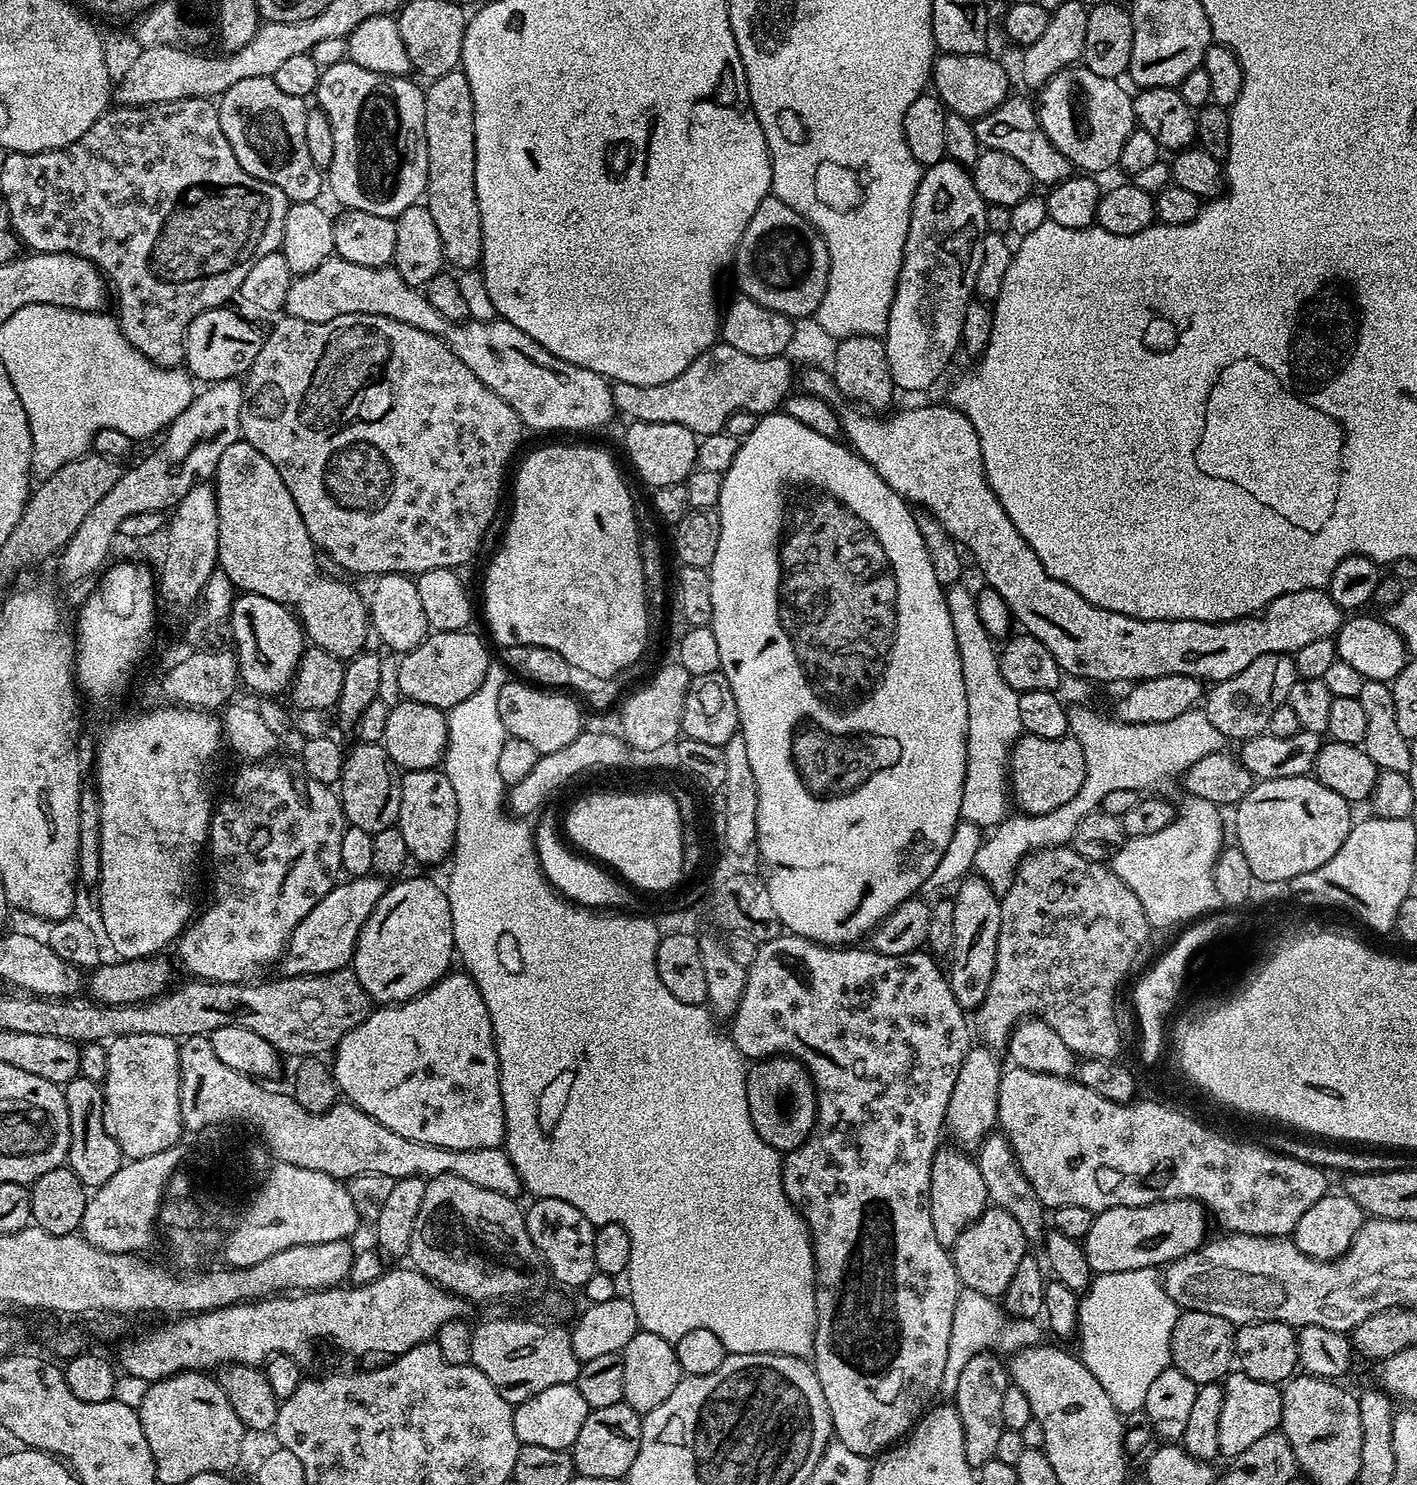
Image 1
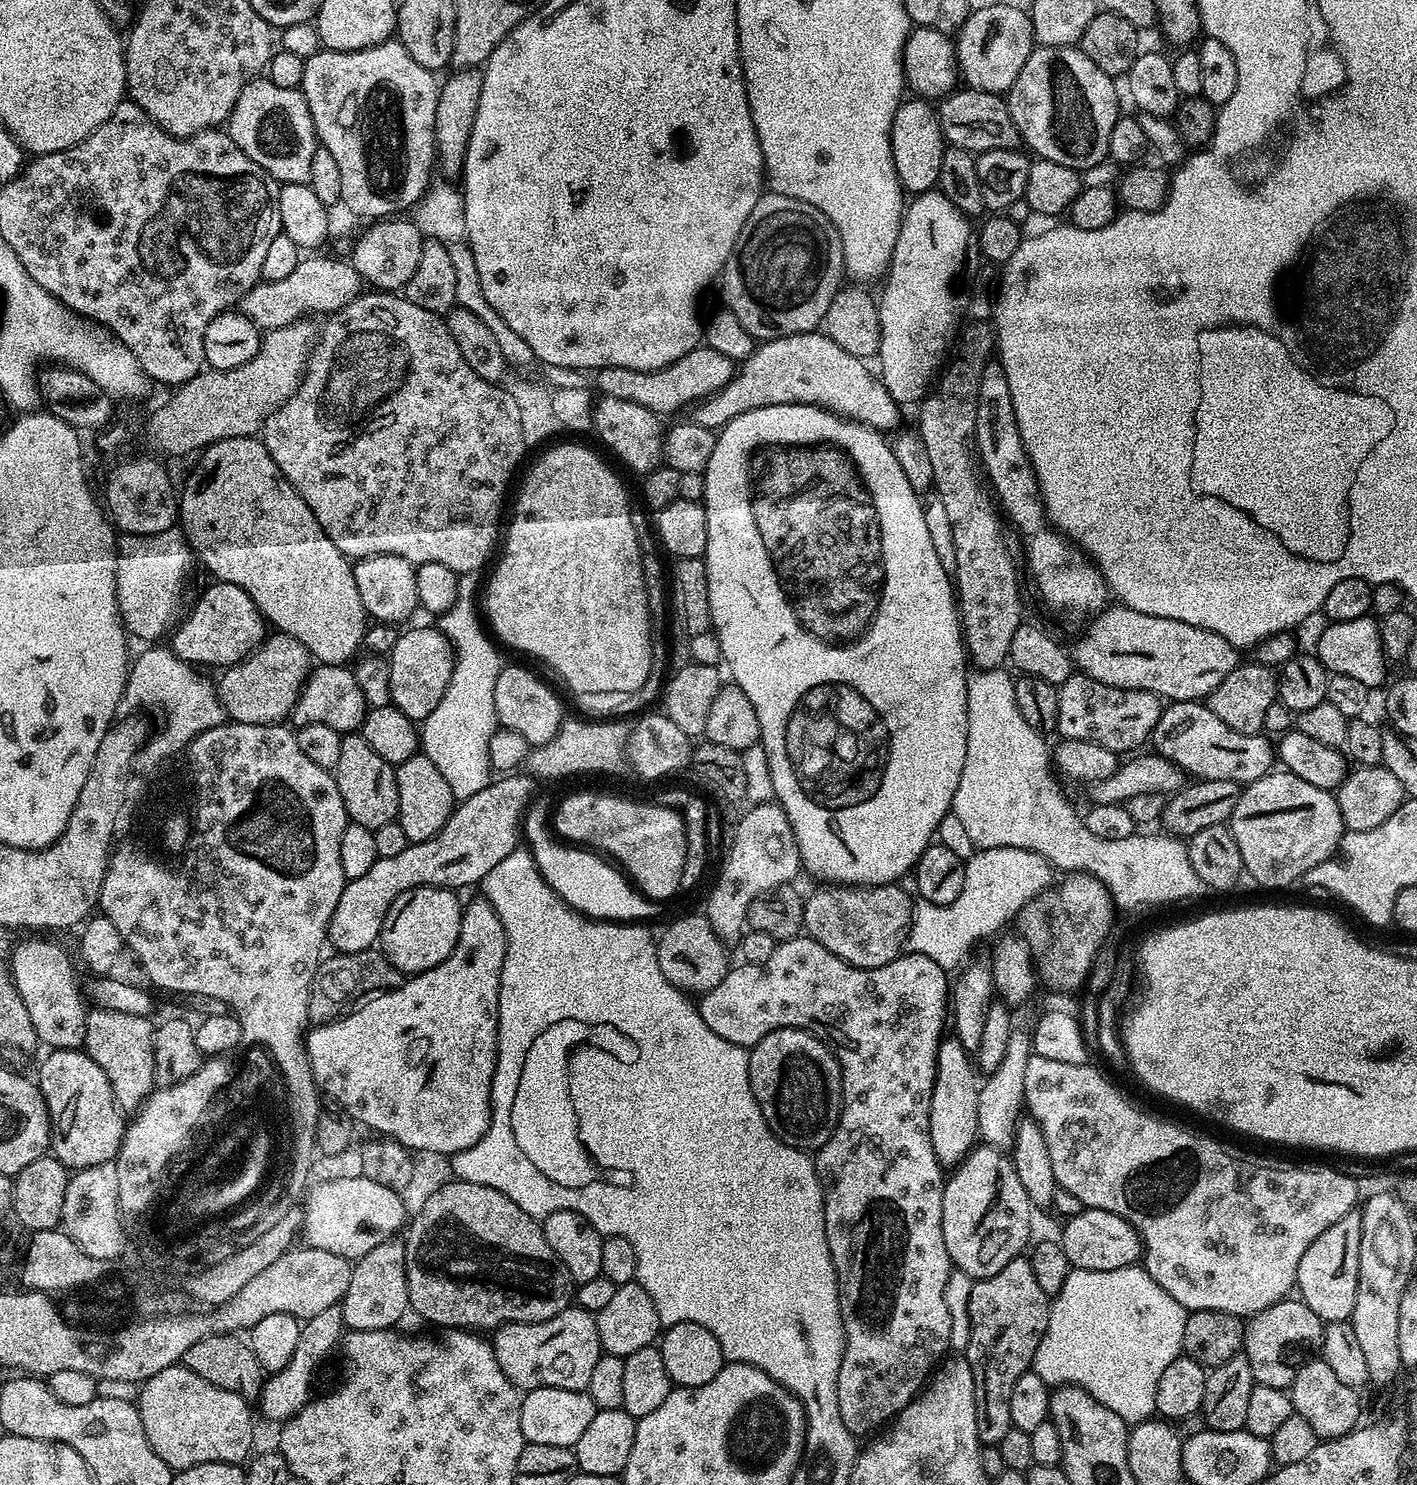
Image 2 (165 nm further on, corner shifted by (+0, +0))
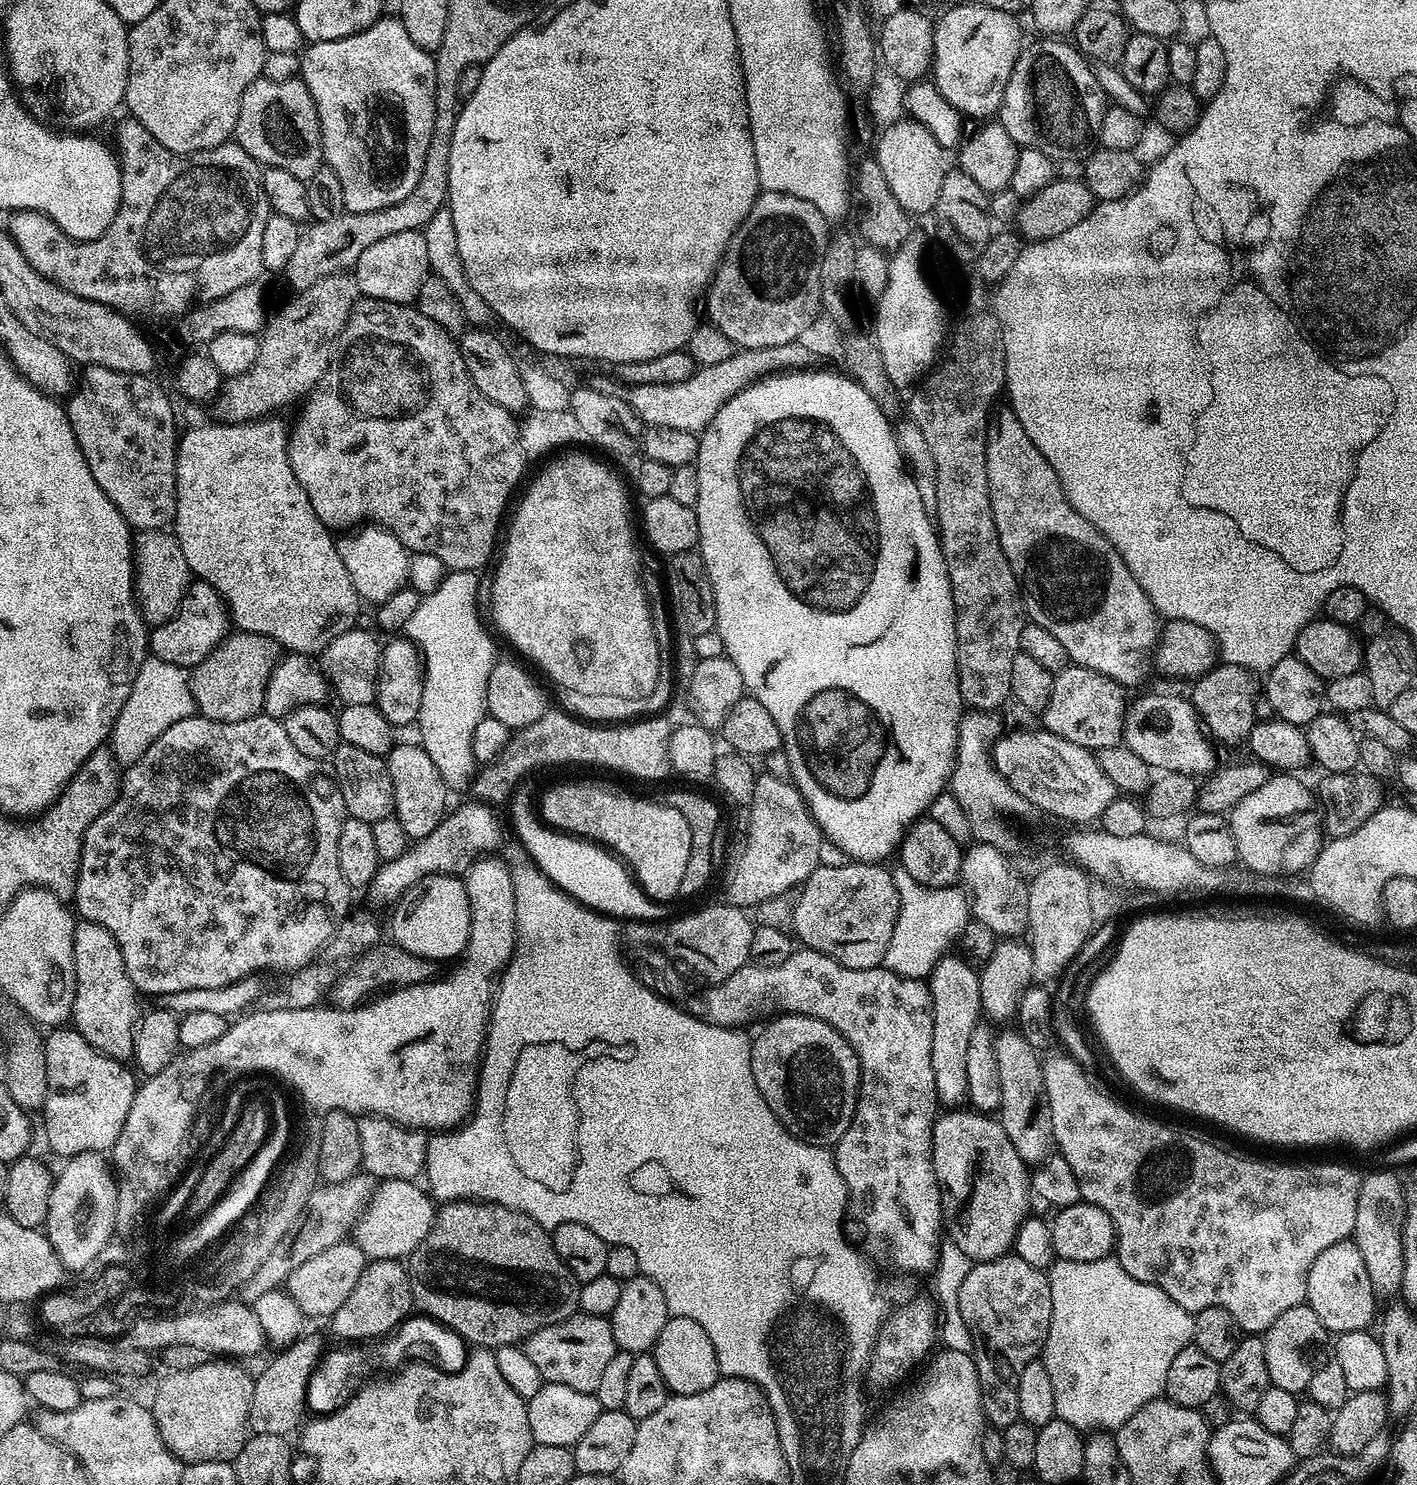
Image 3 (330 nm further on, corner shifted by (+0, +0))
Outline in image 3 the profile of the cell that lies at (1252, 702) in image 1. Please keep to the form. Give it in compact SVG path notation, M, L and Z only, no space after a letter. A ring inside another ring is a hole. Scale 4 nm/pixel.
M1217 663L1216 667L1211 668L1205 676L1199 677L1195 681L1196 684L1190 693L1192 704L1196 707L1196 715L1200 717L1203 727L1206 729L1207 735L1213 741L1222 743L1228 746L1240 745L1247 741L1250 730L1256 723L1254 714L1254 702L1257 698L1256 690L1254 690L1253 675L1245 668L1234 666L1233 664Z

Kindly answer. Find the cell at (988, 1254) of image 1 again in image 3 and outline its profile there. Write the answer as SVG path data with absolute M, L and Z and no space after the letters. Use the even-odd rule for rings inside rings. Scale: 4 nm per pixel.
M944 1110L937 1115L932 1127L932 1161L936 1181L940 1183L942 1197L942 1220L952 1234L951 1241L973 1262L993 1260L1009 1255L1016 1242L1016 1231L1030 1212L1030 1168L1014 1150L1006 1130L999 1119L975 1110Z

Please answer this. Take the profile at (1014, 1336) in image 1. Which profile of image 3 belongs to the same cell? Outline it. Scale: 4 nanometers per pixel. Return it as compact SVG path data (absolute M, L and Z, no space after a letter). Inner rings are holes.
M1112 1256L1098 1262L1070 1262L1057 1259L1047 1269L1052 1317L1042 1359L1054 1386L1054 1410L1059 1419L1081 1430L1115 1430L1142 1406L1157 1399L1166 1386L1166 1370L1178 1350L1193 1343L1193 1313L1187 1312L1170 1294L1130 1278Z

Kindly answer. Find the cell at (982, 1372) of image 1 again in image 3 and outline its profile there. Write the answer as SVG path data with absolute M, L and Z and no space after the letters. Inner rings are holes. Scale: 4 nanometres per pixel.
M1015 1254L973 1263L970 1274L966 1274L962 1282L962 1290L958 1290L958 1306L966 1321L966 1330L970 1330L971 1354L980 1379L984 1419L991 1427L1003 1430L1021 1420L1018 1410L1018 1381L1025 1366L1043 1353L1046 1334L1050 1330L1052 1303L1047 1271L1030 1266L1030 1262L1022 1262L1022 1258Z

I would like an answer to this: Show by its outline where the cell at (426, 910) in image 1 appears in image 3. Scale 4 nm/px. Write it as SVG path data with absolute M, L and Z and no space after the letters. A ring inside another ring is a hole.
M436 872L418 881L405 890L400 899L395 901L392 912L391 943L397 944L402 950L410 950L410 954L418 954L427 960L443 962L451 956L459 957L468 946L470 938L470 898L466 898L466 886L460 876L448 876Z

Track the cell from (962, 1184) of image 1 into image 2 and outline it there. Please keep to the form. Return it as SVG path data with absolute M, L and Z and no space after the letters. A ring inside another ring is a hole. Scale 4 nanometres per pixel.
M955 1038L941 1039L936 1059L936 1081L930 1102L930 1142L934 1146L936 1161L941 1166L959 1164L977 1143L980 1089L976 1076L978 1069L962 1042Z

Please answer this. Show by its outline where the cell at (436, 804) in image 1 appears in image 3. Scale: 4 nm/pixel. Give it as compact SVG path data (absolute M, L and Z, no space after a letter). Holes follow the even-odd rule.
M397 743L388 751L386 759L390 770L390 782L394 782L394 815L398 822L402 822L409 841L426 838L426 834L430 834L434 826L441 824L449 811L448 785L445 784L442 774L438 774L438 766L430 762L430 754L426 754L426 750L420 747L419 743Z

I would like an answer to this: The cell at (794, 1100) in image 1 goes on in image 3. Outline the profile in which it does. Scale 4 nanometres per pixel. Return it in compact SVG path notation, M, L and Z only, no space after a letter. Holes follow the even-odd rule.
M780 1014L780 1017L766 1025L752 1040L750 1066L754 1070L754 1082L758 1086L762 1098L766 1098L766 1106L770 1106L770 1110L774 1110L774 1114L784 1123L786 1130L790 1130L790 1134L794 1134L802 1142L823 1148L832 1148L840 1141L842 1134L846 1134L846 1130L856 1113L856 1097L860 1095L860 1059L856 1057L856 1052L850 1046L850 1042L846 1042L846 1038L842 1038L840 1032L834 1030L829 1023L808 1015Z

